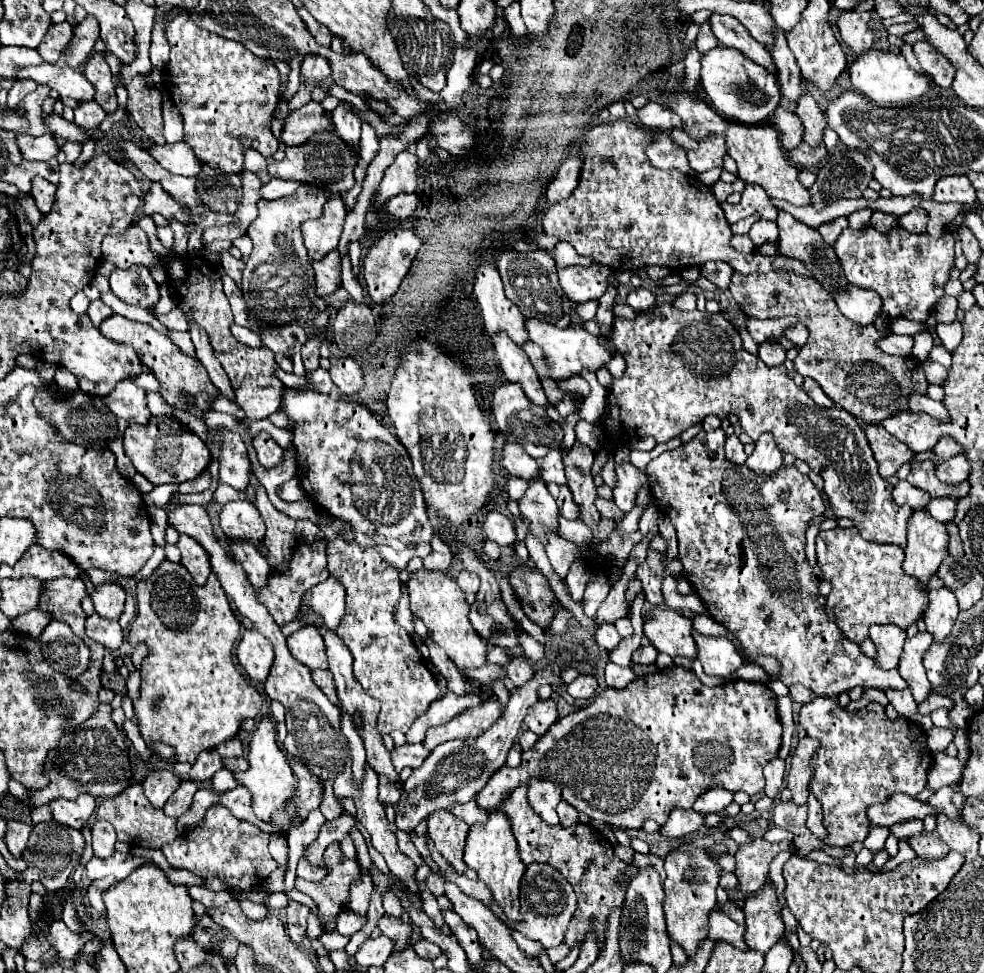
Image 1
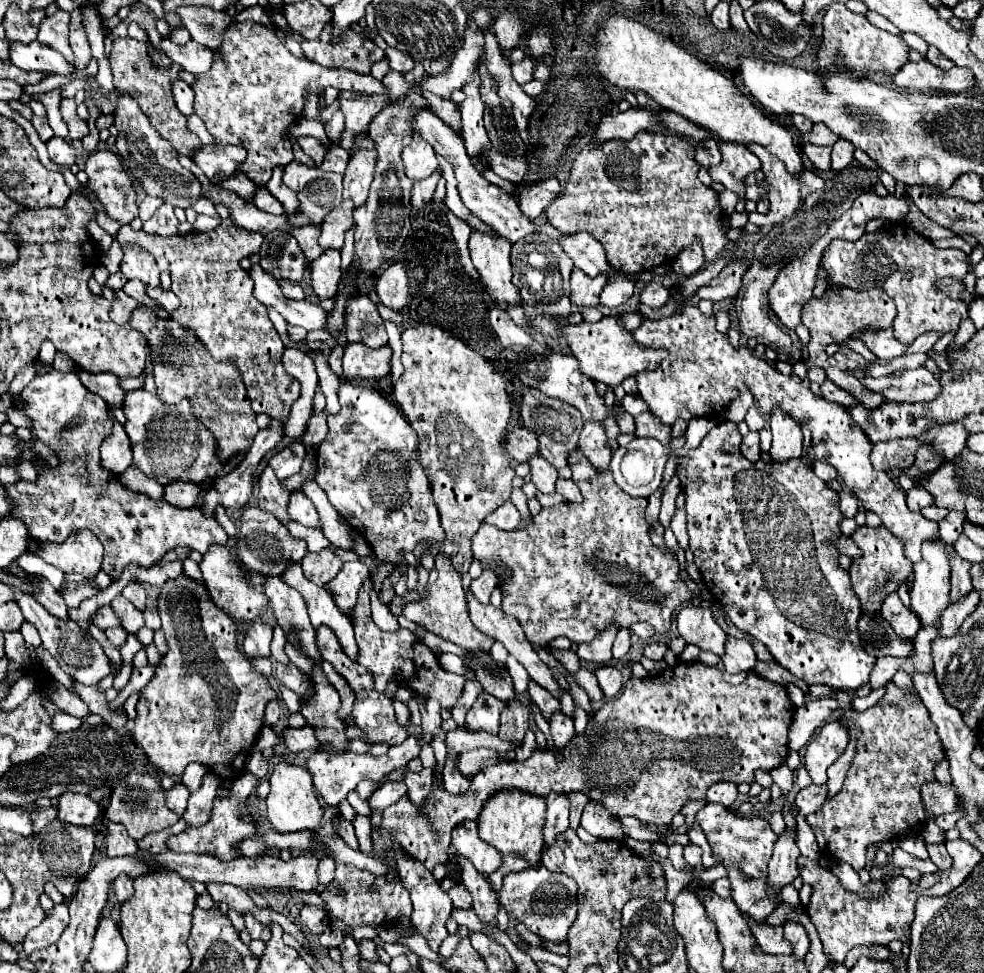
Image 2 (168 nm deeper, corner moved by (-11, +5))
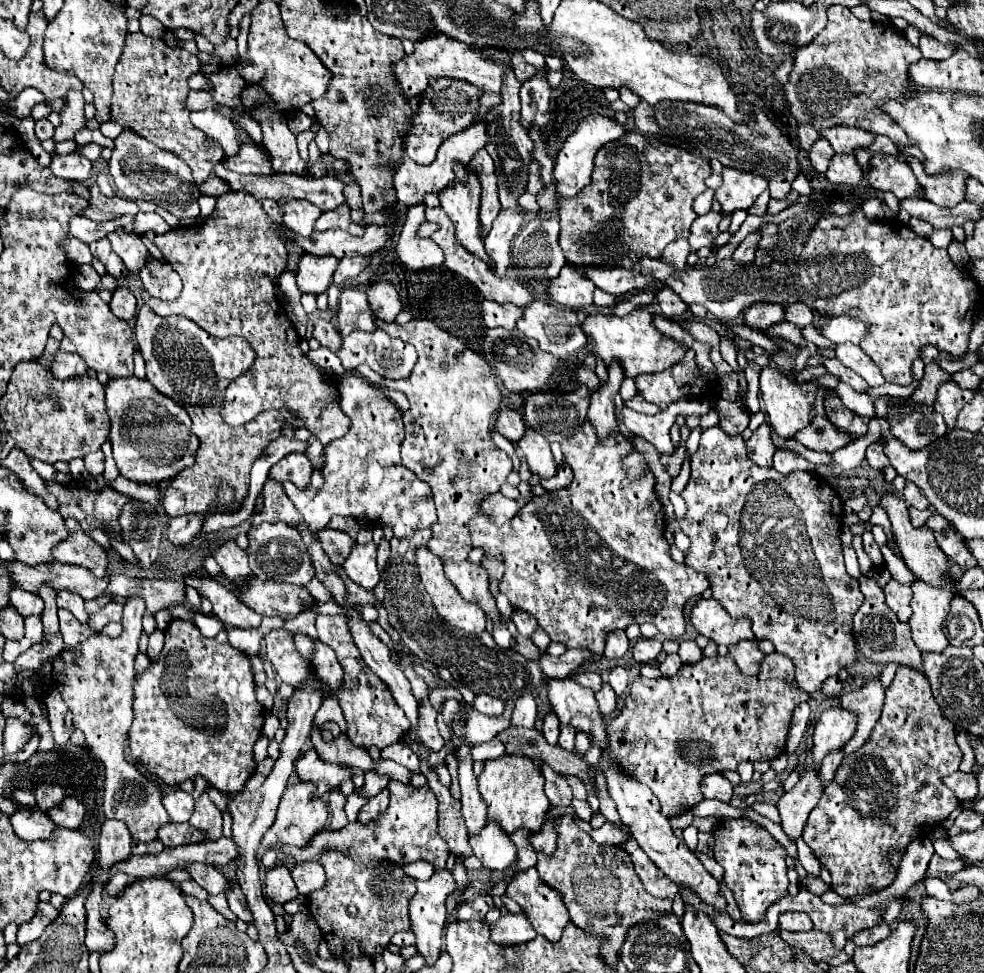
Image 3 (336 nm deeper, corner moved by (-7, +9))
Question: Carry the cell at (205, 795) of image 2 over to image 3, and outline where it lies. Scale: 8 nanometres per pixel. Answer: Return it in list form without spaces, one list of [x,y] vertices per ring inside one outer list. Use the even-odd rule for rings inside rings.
[[[201,793],[201,797],[195,801],[195,811],[189,819],[189,823],[197,829],[205,829],[209,833],[209,839],[221,837],[221,811],[213,805],[207,793]]]

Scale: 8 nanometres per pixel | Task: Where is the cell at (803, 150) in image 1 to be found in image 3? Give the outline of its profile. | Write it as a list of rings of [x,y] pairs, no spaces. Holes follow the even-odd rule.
[[[817,139],[809,151],[809,159],[811,159],[811,165],[819,171],[819,173],[825,173],[827,165],[829,165],[829,159],[835,155],[833,147],[829,145],[829,141],[825,139]]]

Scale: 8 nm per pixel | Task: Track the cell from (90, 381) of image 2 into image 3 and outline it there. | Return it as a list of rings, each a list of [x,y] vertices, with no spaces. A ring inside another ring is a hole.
[[[65,351],[55,353],[53,367],[51,367],[51,373],[55,379],[59,381],[79,379],[79,377],[85,377],[87,371],[89,371],[87,363],[77,353],[65,353]]]

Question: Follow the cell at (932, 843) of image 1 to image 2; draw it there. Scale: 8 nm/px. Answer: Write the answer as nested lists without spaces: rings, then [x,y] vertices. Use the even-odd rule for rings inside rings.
[[[941,843],[941,845],[927,845],[927,851],[929,851],[929,857],[931,857],[931,861],[939,867],[939,869],[949,869],[951,867],[951,855],[947,853],[947,849],[945,849],[945,845]]]

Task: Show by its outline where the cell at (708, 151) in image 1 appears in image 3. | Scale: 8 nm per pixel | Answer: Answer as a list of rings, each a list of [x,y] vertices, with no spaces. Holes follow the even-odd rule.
[[[723,167],[721,177],[723,181],[715,191],[715,199],[721,203],[723,213],[733,213],[735,209],[749,209],[759,193],[767,189],[765,177],[735,167]]]

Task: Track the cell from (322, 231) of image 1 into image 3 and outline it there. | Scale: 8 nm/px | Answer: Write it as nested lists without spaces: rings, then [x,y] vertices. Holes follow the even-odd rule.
[[[339,205],[337,209],[331,209],[331,211],[325,211],[317,223],[315,223],[315,229],[317,231],[325,231],[325,229],[341,229],[341,231],[347,231],[351,235],[361,235],[365,229],[357,223],[353,223],[351,219],[351,209],[349,205]]]

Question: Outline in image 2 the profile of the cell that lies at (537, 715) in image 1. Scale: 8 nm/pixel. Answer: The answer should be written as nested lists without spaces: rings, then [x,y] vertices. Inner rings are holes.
[[[561,711],[553,713],[553,719],[551,719],[551,733],[553,733],[553,739],[555,739],[555,745],[557,747],[567,747],[573,737],[575,737],[575,727],[573,727],[573,719],[563,715]]]

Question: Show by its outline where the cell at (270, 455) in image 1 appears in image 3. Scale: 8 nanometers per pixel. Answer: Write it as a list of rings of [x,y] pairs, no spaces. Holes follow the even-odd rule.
[[[289,453],[285,455],[277,465],[271,467],[269,477],[275,481],[291,481],[297,487],[309,487],[309,477],[311,477],[311,463],[305,457],[305,453]]]

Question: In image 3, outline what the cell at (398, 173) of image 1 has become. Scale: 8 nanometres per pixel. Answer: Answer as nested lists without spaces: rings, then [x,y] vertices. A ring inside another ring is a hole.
[[[457,79],[431,81],[429,91],[425,91],[425,97],[421,99],[421,109],[409,131],[409,137],[405,143],[405,153],[419,165],[433,163],[441,141],[445,141],[445,137],[459,133],[471,125],[473,113],[477,113],[477,109],[479,109],[479,91],[481,91],[479,87],[473,87],[473,85],[457,81]]]

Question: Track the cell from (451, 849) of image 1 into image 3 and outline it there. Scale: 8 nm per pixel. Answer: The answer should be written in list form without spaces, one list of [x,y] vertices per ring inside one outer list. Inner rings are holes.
[[[487,821],[477,835],[469,835],[469,845],[485,869],[505,869],[517,857],[517,849],[509,835],[501,833],[491,821]]]

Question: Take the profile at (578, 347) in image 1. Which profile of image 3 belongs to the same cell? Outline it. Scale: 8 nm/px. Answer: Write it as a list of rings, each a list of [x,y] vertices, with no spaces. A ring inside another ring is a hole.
[[[637,309],[627,317],[617,317],[613,313],[597,313],[589,315],[581,323],[583,333],[593,341],[593,353],[599,355],[609,367],[617,361],[625,373],[625,377],[637,377],[637,373],[657,373],[679,361],[685,355],[685,347],[677,345],[673,339],[667,339],[651,325],[651,313],[645,309]]]

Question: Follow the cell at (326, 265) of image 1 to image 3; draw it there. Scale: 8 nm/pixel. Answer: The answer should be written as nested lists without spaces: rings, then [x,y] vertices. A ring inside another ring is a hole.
[[[305,253],[299,261],[299,269],[297,269],[297,285],[303,293],[313,293],[313,295],[321,295],[329,289],[331,281],[333,281],[333,273],[337,269],[337,259],[335,257],[317,257],[317,255],[309,255]]]

